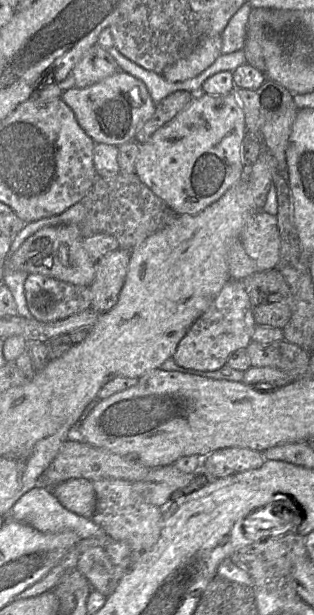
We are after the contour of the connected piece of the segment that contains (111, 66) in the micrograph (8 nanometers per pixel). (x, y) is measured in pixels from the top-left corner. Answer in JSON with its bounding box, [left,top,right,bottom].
[73,44,120,88]

